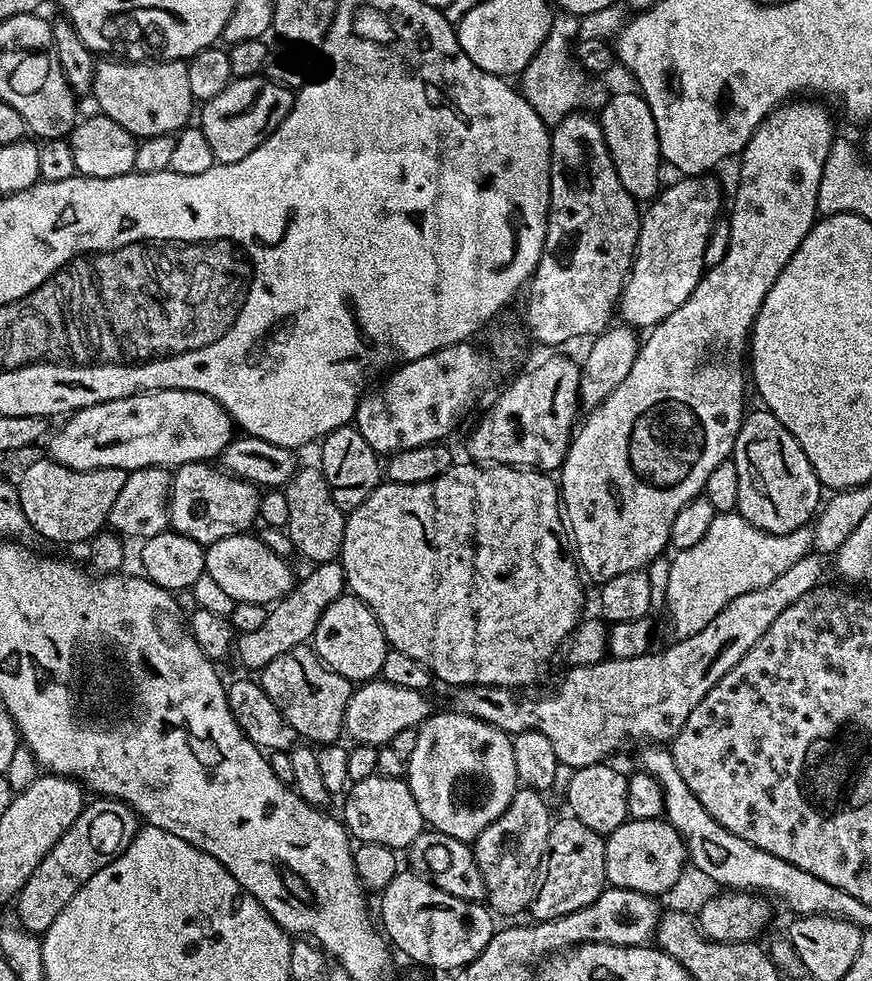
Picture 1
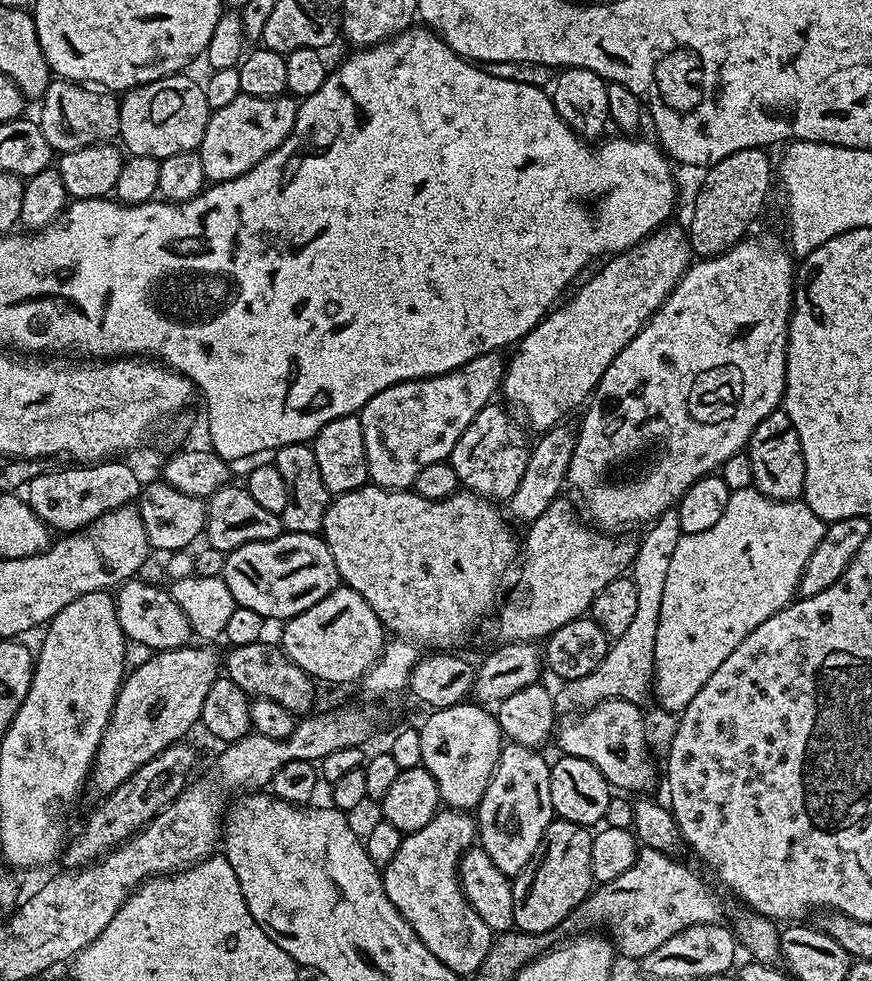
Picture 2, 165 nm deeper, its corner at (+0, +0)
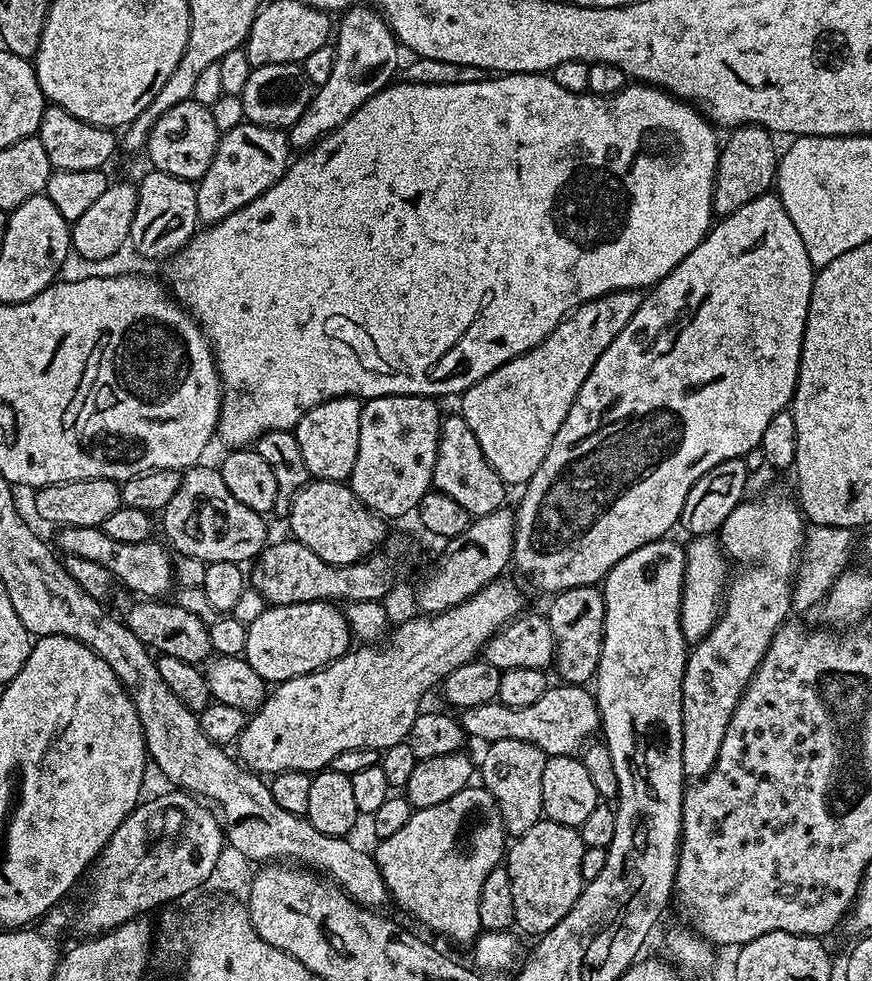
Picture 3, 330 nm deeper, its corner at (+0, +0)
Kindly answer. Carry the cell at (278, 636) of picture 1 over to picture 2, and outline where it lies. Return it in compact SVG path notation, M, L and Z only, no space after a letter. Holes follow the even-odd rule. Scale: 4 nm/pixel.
M185 646L182 648L172 648L168 652L156 652L145 664L140 664L136 669L129 671L124 677L124 683L120 686L120 693L116 696L116 706L112 711L112 718L96 751L96 757L92 763L90 773L91 787L96 787L100 794L113 792L119 784L126 782L139 768L146 766L154 757L160 755L163 748L168 748L171 744L181 743L184 736L192 727L200 724L202 714L202 702L206 702L206 693L210 691L210 686L221 675L222 660L218 655L211 652L211 647L192 648Z

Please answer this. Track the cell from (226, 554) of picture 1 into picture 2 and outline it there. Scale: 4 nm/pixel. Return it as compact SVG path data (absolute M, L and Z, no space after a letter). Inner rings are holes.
M285 531L273 540L250 542L227 553L222 577L236 605L254 610L268 622L287 622L302 610L310 610L341 583L334 554L330 554L323 535Z

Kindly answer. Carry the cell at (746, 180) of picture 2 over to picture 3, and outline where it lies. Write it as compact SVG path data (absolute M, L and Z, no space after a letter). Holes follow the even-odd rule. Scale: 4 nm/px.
M744 124L731 129L720 149L719 164L716 167L715 192L712 195L712 209L715 215L726 217L740 209L754 198L767 195L776 178L779 164L778 147L773 133L757 124Z

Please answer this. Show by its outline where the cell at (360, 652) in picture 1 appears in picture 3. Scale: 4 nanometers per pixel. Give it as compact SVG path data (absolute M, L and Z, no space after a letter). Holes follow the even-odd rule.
M326 600L273 604L246 627L248 633L243 657L254 670L258 670L262 679L273 685L325 668L346 655L354 644L352 627L343 611Z

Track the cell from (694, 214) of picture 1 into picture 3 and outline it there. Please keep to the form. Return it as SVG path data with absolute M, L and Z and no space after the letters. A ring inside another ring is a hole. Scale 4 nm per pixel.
M628 288L625 292L611 292L587 300L569 312L541 344L498 366L498 370L459 397L459 415L470 426L474 438L478 438L486 462L490 462L505 485L527 485L538 466L542 466L542 458L546 458L558 426L566 422L566 414L570 414L582 382L590 378L590 370L594 370L594 362L602 358L606 346L634 318L641 299L637 289Z

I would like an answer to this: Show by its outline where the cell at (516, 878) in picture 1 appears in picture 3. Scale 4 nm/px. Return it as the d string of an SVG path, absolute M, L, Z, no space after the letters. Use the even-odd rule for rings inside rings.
M503 740L488 744L488 753L484 756L484 765L479 765L478 776L483 787L498 802L500 813L504 818L504 827L513 837L522 835L530 826L534 826L544 816L542 806L542 770L545 754L541 748L530 742Z

